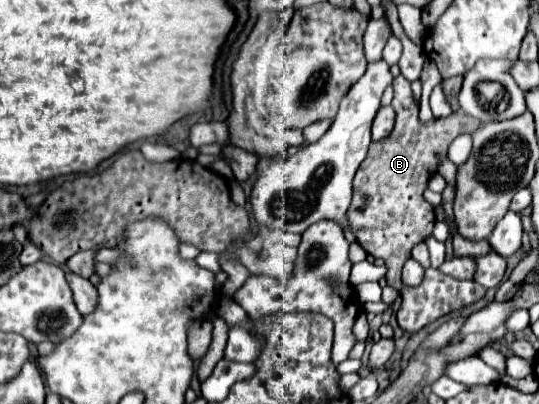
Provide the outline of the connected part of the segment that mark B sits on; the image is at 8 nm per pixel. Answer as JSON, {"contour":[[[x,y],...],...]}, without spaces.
{"contour":[[[403,75],[393,79],[393,91],[393,109],[397,113],[395,129],[389,139],[371,143],[369,155],[361,163],[353,181],[353,201],[347,217],[359,245],[373,257],[385,261],[387,284],[401,291],[403,263],[411,257],[411,249],[417,243],[431,237],[435,227],[435,211],[423,199],[427,181],[437,171],[439,157],[447,155],[449,141],[461,133],[473,133],[479,121],[459,111],[423,125],[419,121],[419,105],[415,103],[411,85]]]}

